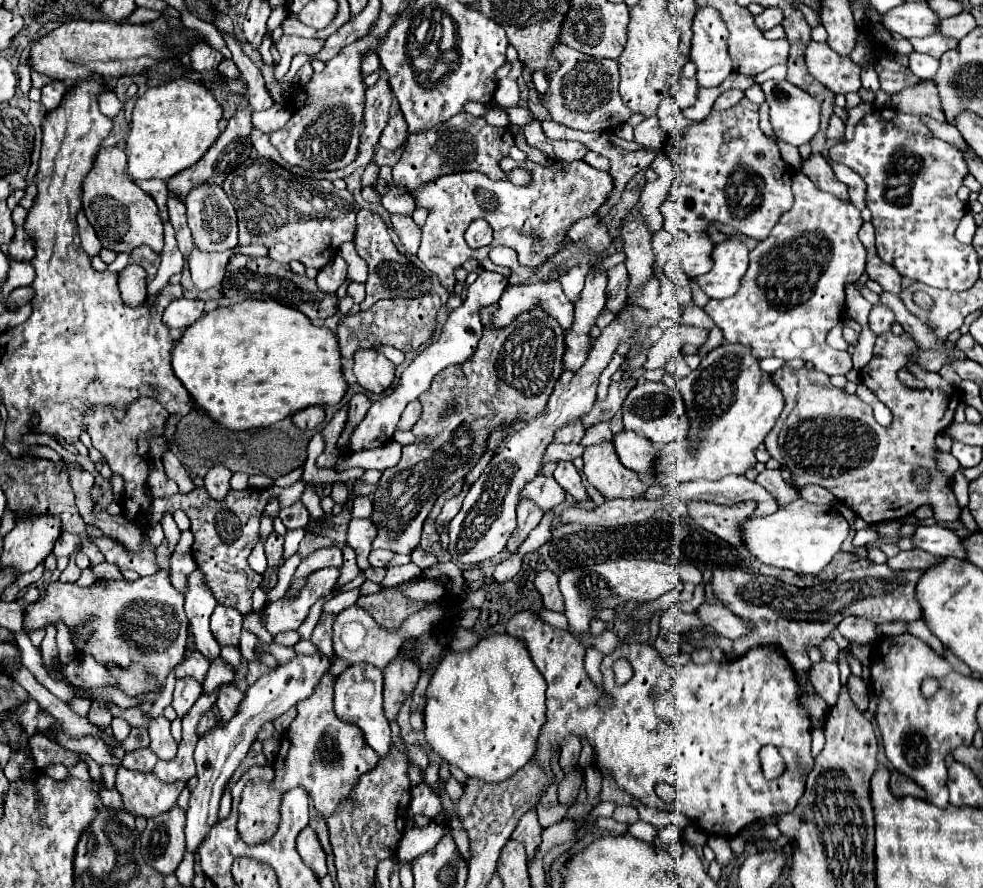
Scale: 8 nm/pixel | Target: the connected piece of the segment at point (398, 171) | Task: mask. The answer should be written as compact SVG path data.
M457 113L445 123L439 123L437 127L407 137L401 161L393 167L393 181L397 187L413 193L419 185L427 183L429 179L459 171L481 171L491 179L503 179L499 161L509 155L509 149L513 145L515 145L515 135L511 131L491 127L483 117Z

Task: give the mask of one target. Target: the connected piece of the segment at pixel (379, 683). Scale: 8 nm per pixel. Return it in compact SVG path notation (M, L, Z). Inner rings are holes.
M357 663L347 667L337 679L335 679L335 713L339 719L347 723L355 723L359 729L363 729L367 743L383 757L389 753L391 743L391 727L383 713L383 671L369 663Z

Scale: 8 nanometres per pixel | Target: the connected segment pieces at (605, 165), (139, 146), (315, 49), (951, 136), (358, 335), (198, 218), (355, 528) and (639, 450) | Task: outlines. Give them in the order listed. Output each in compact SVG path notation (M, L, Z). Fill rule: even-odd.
M589 151L589 153L583 157L583 161L589 163L591 167L595 167L595 169L609 171L609 161L607 161L603 155L597 155L597 153L593 153L593 151Z
M175 79L171 83L151 87L141 95L133 109L127 137L127 177L169 179L183 169L193 167L219 137L221 105L213 93L195 81Z
M283 35L281 41L277 43L277 51L281 55L277 67L275 67L275 79L283 79L285 73L289 71L289 63L291 57L297 53L307 53L307 55L315 55L321 51L323 47L323 39L305 39L305 37L295 37L295 35Z
M919 117L919 119L921 119L921 121L931 129L931 133L937 135L939 139L955 145L957 149L965 149L965 147L967 147L967 143L963 141L963 137L961 137L961 133L957 131L957 127L953 127L953 125L949 125L949 123L943 123L943 121L937 121L937 119L933 119L933 117Z
M429 293L429 295L423 295L421 299L381 299L369 311L359 311L357 315L341 317L337 337L339 333L343 335L343 329L353 333L351 343L341 345L341 355L345 359L351 359L357 349L371 349L375 345L393 345L395 349L409 353L431 339L439 307L441 307L439 295Z
M217 185L213 187L195 187L187 199L185 199L185 207L187 207L187 219L189 219L189 227L193 231L193 241L201 251L213 251L213 253L225 253L237 247L237 215L235 215L235 207L231 205L229 197L225 195L225 191Z
M351 519L349 523L349 535L347 535L347 543L355 549L357 553L357 565L361 571L369 569L369 549L373 539L377 537L377 527L373 525L371 519Z
M623 429L613 435L613 445L625 467L631 467L635 473L651 475L651 465L655 461L657 449L653 447L653 443L649 443L649 439L643 439L641 435Z

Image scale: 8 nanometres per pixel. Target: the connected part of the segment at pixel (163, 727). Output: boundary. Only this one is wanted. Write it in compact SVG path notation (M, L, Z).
M157 717L153 719L153 723L149 725L149 737L151 737L151 745L149 749L163 761L171 761L177 755L177 741L171 735L171 723L165 717Z

